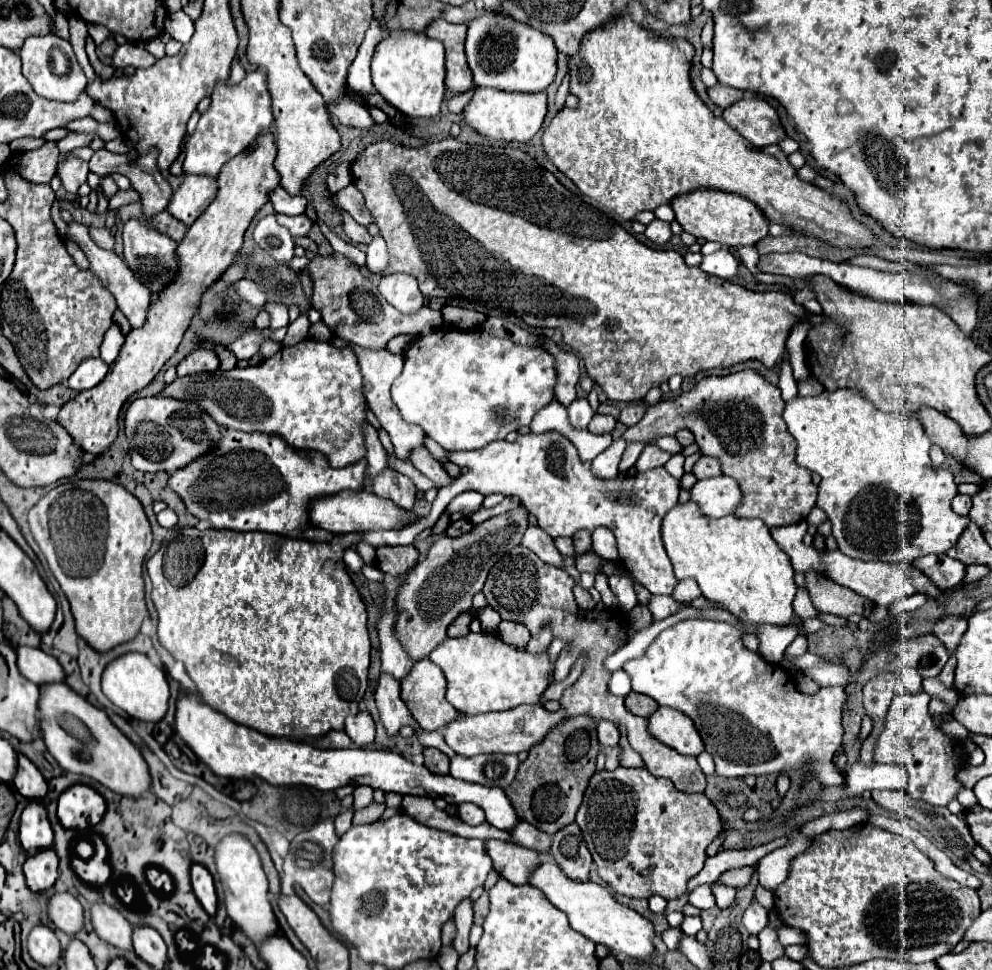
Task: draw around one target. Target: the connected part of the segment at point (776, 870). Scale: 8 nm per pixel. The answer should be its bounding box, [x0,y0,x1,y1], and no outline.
[758,831,811,891]

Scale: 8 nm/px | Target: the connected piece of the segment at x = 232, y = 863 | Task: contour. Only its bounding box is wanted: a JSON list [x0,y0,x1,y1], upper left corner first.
[216,835,278,945]

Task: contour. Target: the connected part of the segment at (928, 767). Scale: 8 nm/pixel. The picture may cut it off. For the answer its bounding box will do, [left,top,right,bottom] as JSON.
[874,693,966,805]

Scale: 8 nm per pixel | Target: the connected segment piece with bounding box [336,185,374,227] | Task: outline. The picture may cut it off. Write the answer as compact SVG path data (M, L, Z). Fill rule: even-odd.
M354 185L344 187L336 197L338 197L338 205L340 205L346 213L350 213L356 223L360 223L360 225L364 225L364 227L368 227L370 223L374 223L372 215L370 215L368 209L364 207L364 197L362 197L362 193L360 193Z

